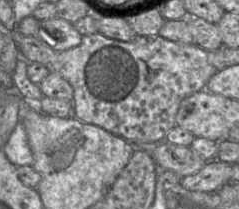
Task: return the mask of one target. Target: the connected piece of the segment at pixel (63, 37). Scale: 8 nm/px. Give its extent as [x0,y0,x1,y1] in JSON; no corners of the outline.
[37,17,83,52]

